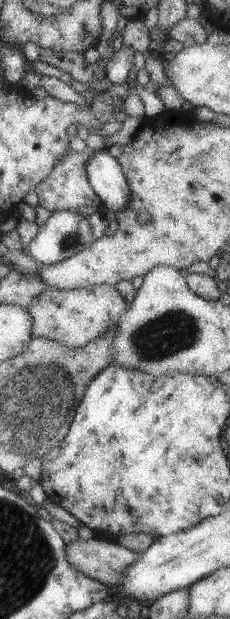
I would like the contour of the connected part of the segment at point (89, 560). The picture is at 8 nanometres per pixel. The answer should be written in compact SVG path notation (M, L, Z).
M99 538L73 539L63 547L67 561L71 567L79 569L79 573L98 580L105 586L121 583L121 575L127 571L127 565L139 559L141 552L133 552L119 543Z

